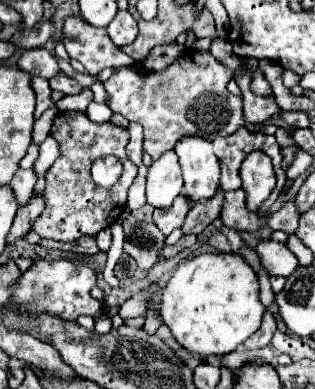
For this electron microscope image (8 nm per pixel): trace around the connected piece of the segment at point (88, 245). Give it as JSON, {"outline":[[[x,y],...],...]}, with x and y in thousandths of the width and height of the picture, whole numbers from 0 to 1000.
{"outline":[[[257,607],[251,617],[238,622],[168,622],[168,617],[130,617],[124,622],[130,632],[143,638],[175,638],[175,643],[219,643],[219,648],[244,648],[244,653],[308,653],[314,638],[302,627],[302,612],[295,607]]]}

